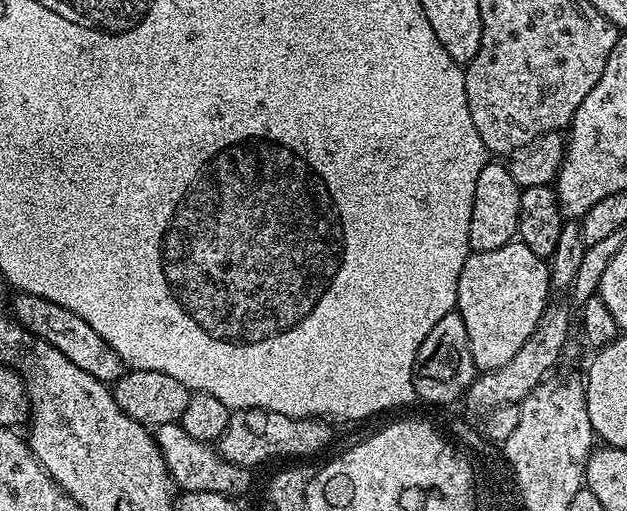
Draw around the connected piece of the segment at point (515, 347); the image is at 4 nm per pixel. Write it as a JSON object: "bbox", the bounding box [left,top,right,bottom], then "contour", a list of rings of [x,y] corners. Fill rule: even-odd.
{"bbox":[456,240,552,371],"contour":[[[521,240],[509,242],[500,248],[476,250],[466,257],[464,266],[460,268],[456,313],[464,320],[464,328],[468,328],[468,348],[472,348],[472,360],[479,371],[504,368],[504,364],[508,364],[508,360],[520,352],[524,340],[532,336],[551,297],[549,294],[552,294],[549,265]]]}

